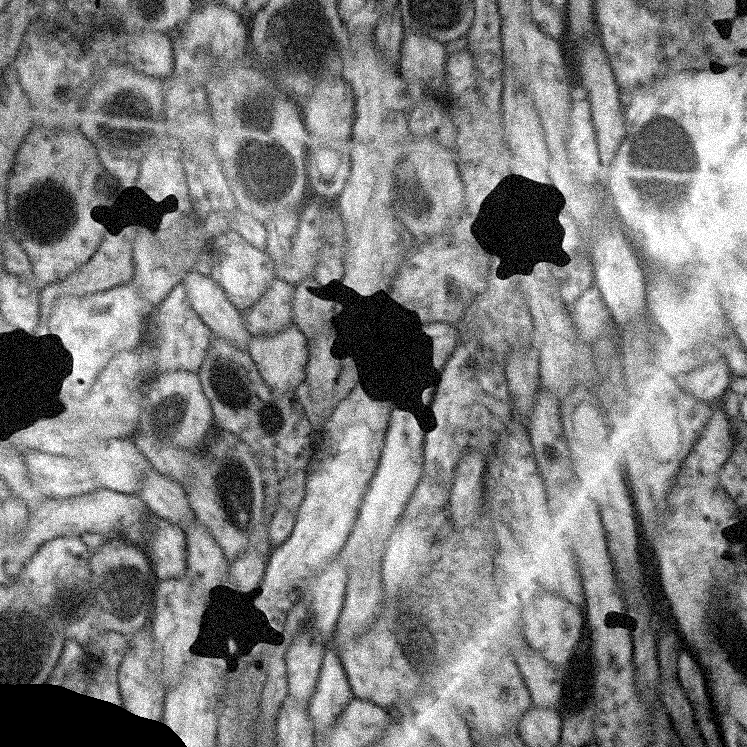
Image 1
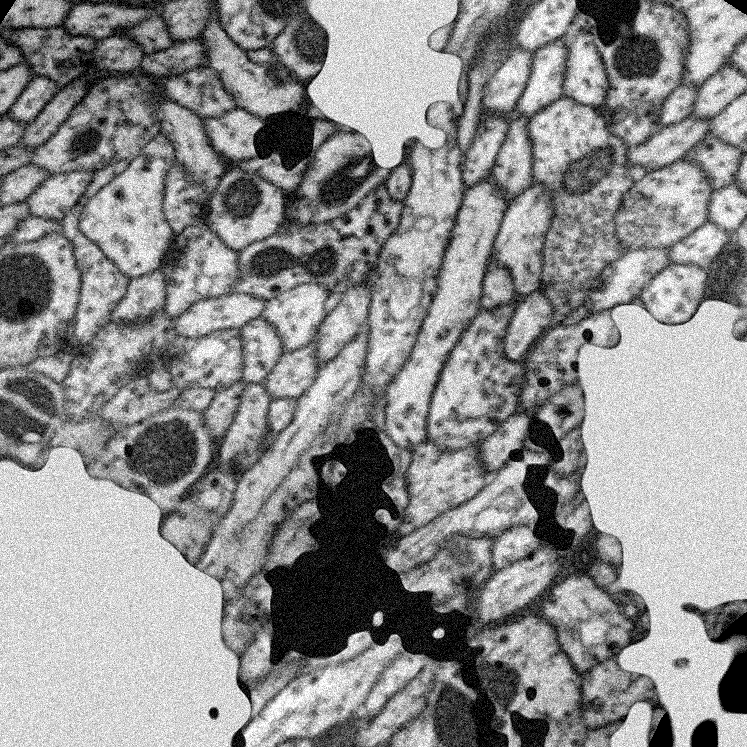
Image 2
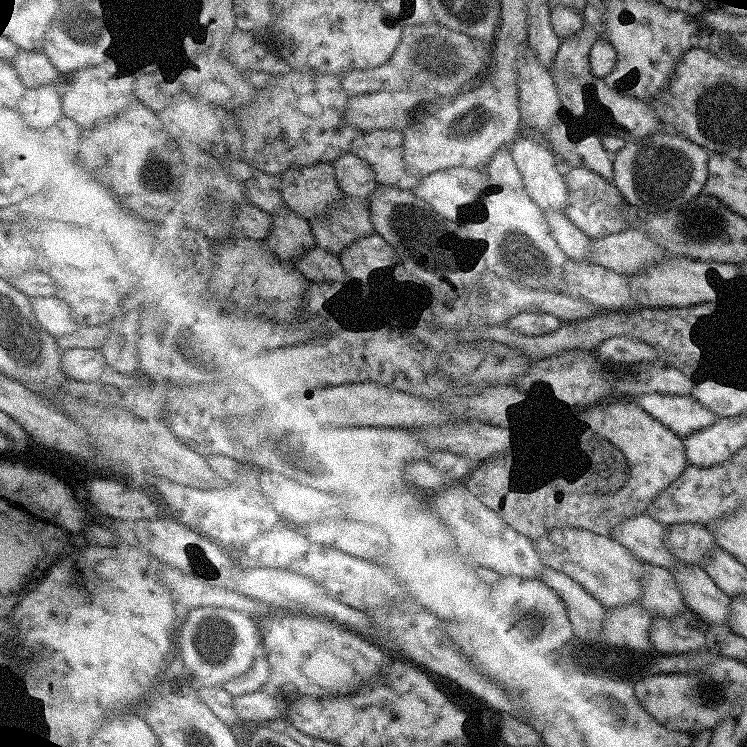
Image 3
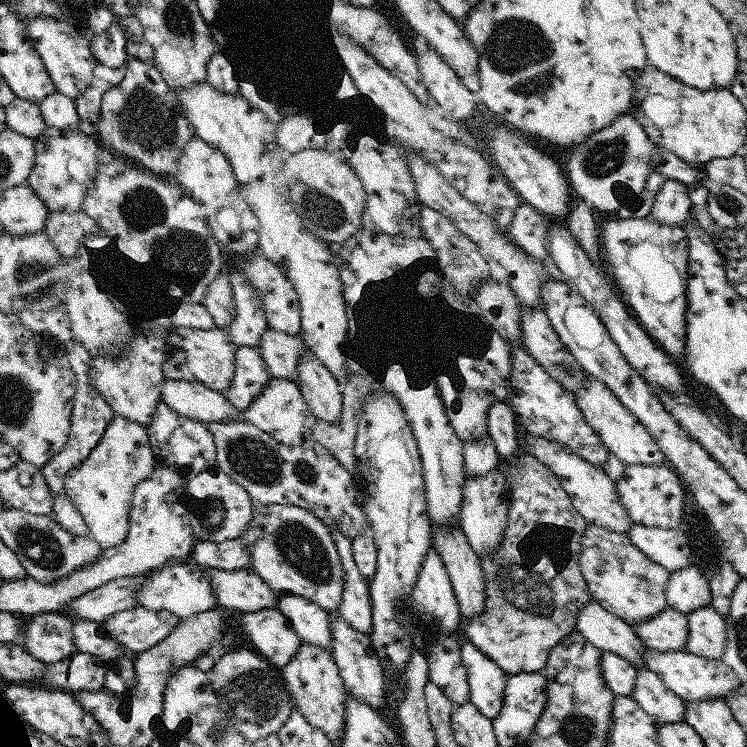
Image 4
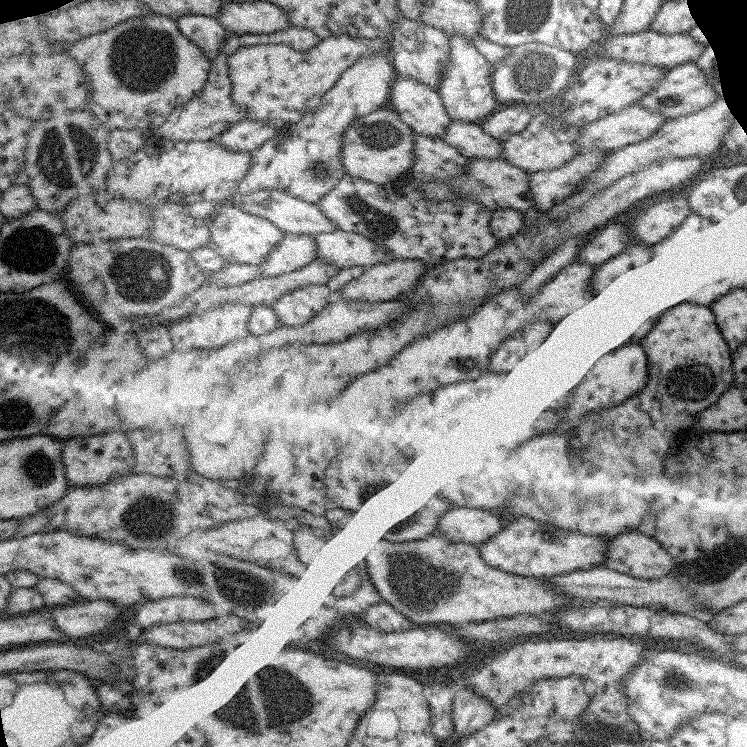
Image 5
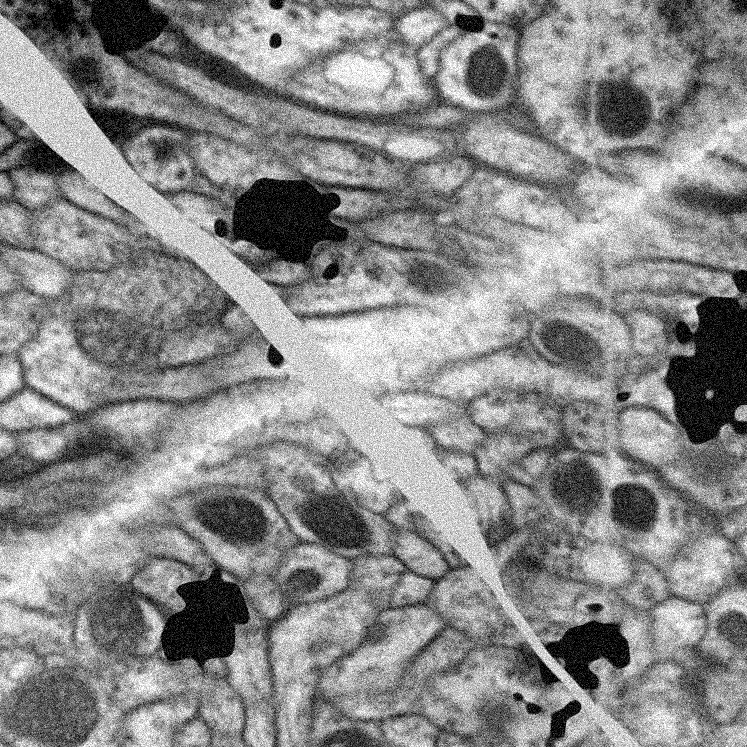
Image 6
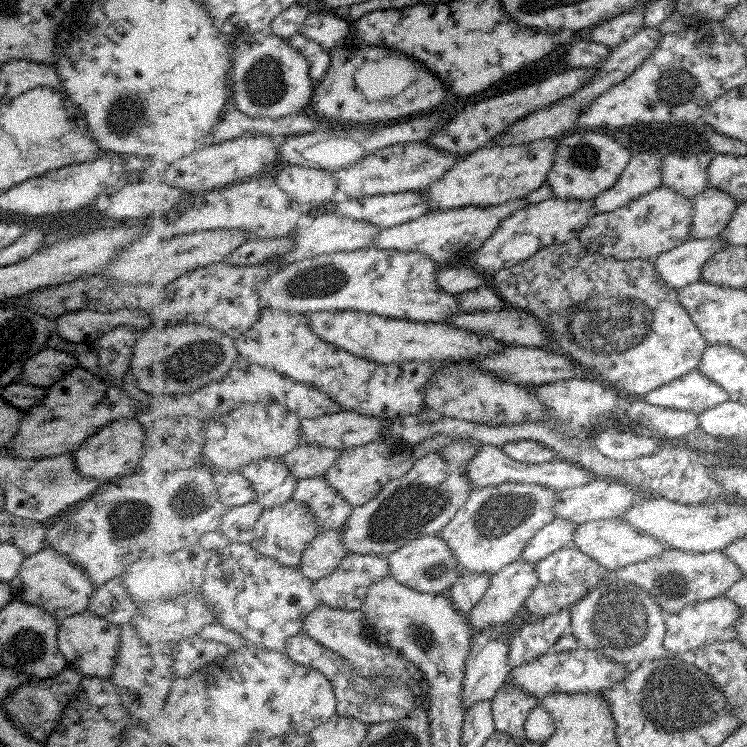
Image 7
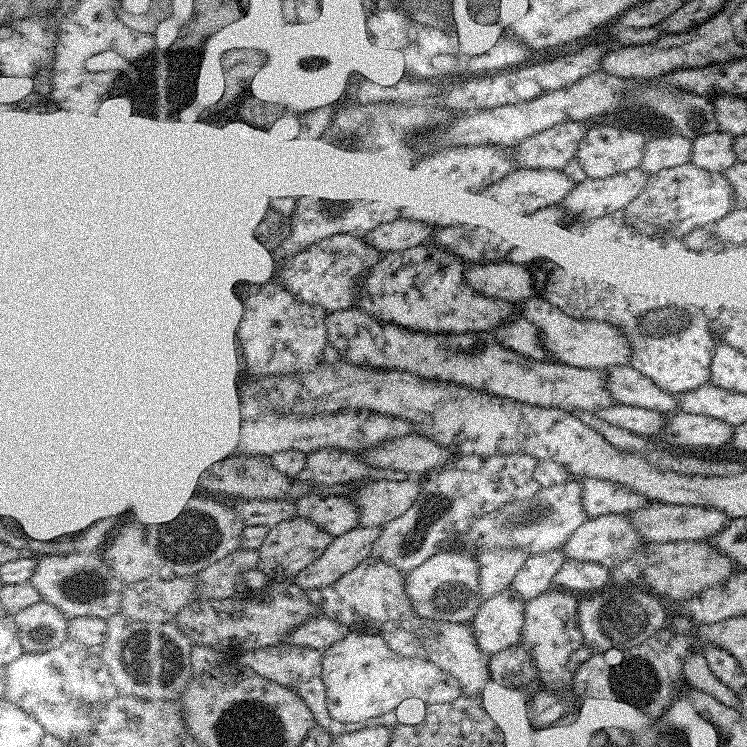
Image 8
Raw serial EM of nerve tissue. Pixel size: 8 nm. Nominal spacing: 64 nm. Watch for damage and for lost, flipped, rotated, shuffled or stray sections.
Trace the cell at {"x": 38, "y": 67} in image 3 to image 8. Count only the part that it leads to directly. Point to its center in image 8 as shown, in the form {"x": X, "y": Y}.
{"x": 12, "y": 598}

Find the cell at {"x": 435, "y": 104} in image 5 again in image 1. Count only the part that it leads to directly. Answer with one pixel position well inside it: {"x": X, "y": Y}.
{"x": 118, "y": 467}

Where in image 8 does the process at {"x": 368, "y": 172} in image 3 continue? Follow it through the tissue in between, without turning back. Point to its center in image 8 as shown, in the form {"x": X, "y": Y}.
{"x": 347, "y": 551}

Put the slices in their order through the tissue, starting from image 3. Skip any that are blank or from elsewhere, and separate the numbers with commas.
3, 7, 6, 4, 1, 2, 8, 5

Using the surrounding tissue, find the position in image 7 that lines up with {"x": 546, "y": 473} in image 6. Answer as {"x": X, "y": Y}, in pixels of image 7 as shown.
{"x": 223, "y": 491}

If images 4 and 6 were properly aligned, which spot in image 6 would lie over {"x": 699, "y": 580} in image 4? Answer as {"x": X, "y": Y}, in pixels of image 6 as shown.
{"x": 33, "y": 172}

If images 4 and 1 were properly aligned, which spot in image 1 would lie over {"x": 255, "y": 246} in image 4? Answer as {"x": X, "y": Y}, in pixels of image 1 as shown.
{"x": 337, "y": 196}

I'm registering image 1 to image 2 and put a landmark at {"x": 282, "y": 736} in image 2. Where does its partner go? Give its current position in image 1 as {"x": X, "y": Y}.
{"x": 532, "y": 23}

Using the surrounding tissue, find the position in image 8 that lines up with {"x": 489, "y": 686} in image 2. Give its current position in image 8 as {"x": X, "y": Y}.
{"x": 177, "y": 79}

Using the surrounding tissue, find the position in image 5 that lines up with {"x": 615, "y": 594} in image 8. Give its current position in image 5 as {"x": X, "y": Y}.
{"x": 532, "y": 94}

